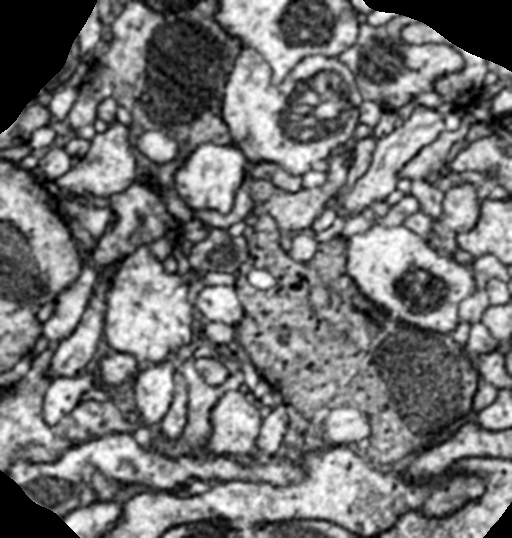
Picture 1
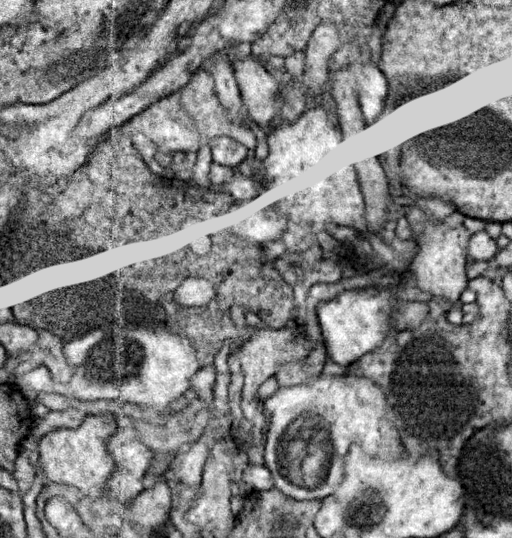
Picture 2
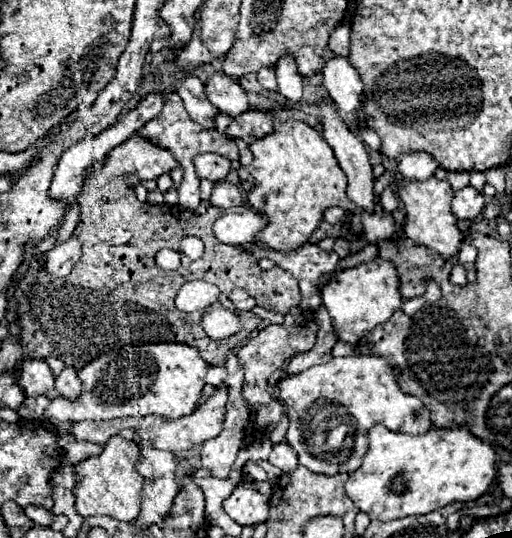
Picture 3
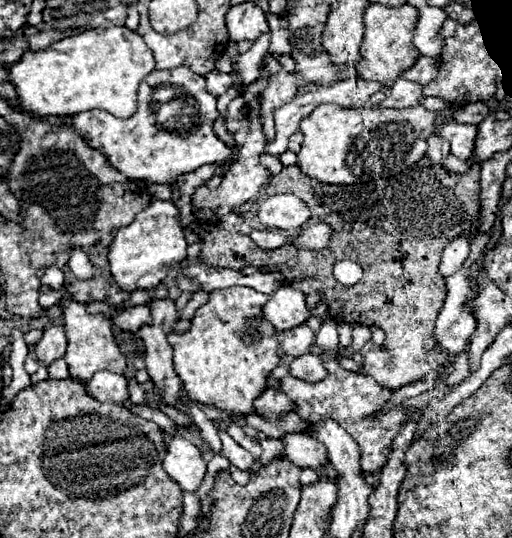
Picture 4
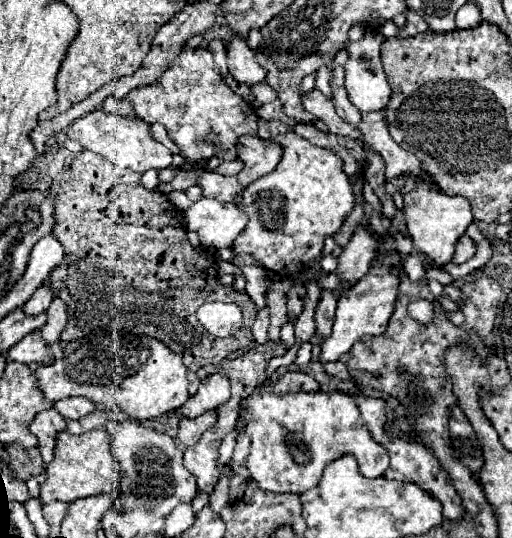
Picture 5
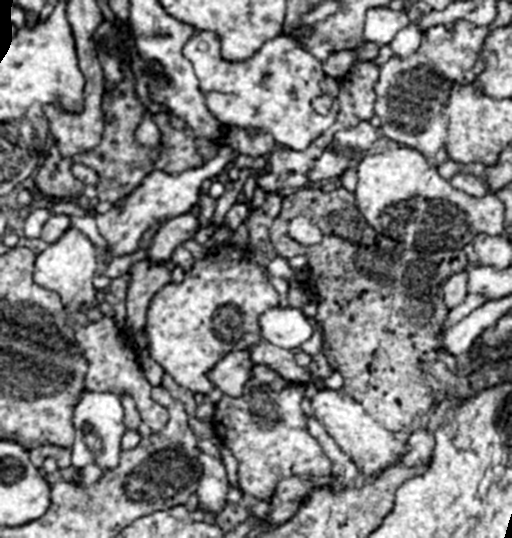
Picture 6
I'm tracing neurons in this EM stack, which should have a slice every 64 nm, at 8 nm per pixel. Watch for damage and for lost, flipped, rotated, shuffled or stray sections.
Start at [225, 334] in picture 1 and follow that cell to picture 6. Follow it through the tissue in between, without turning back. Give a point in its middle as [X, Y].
[282, 360]

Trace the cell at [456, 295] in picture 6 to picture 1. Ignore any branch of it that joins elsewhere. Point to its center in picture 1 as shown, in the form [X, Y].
[470, 309]

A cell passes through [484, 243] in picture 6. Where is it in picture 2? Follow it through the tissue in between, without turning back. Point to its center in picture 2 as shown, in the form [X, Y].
[17, 339]

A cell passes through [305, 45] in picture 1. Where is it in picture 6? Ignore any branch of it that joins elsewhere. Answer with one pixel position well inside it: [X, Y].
[245, 2]

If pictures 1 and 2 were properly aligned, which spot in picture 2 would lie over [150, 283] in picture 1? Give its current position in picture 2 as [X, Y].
[335, 200]

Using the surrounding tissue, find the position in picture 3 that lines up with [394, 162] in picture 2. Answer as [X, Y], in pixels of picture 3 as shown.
[367, 129]

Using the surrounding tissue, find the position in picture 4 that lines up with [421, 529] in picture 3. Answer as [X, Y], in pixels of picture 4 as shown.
[74, 21]

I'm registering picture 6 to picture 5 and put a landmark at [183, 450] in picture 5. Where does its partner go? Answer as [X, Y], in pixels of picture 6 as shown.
[377, 116]

